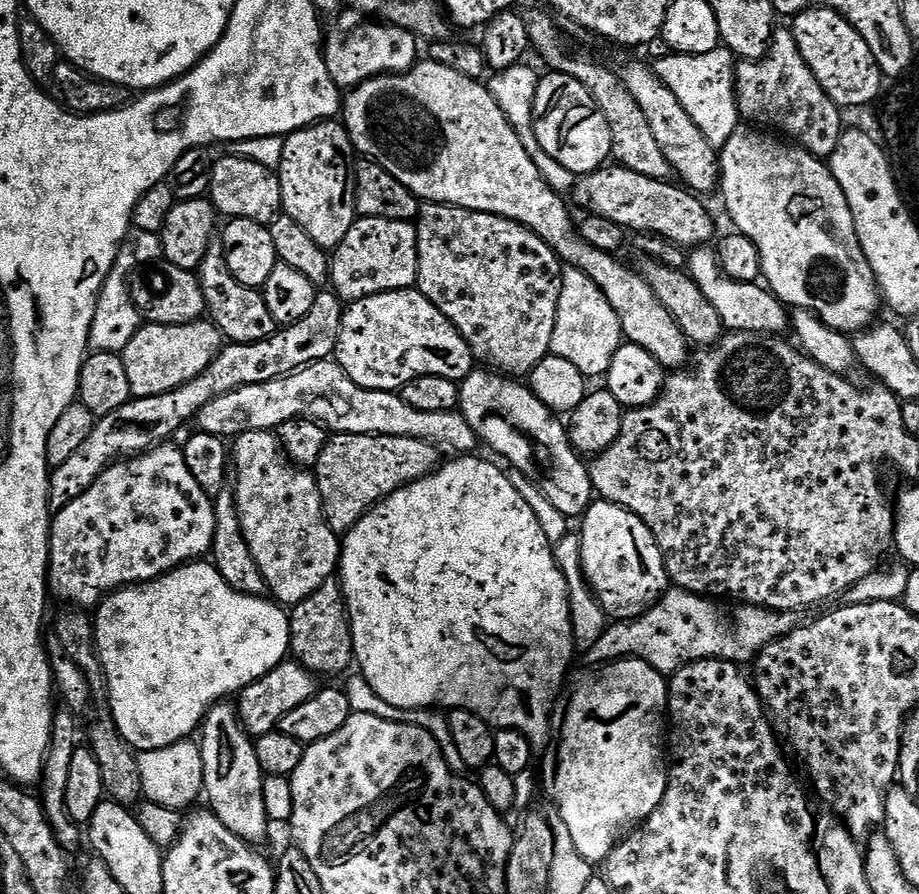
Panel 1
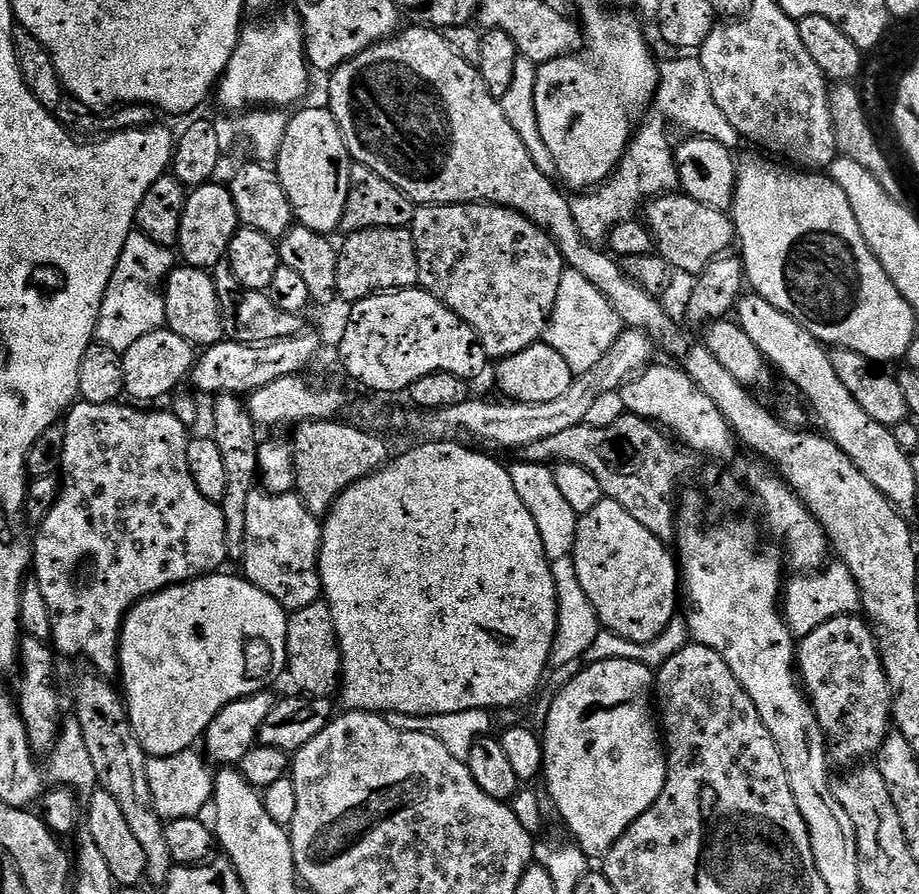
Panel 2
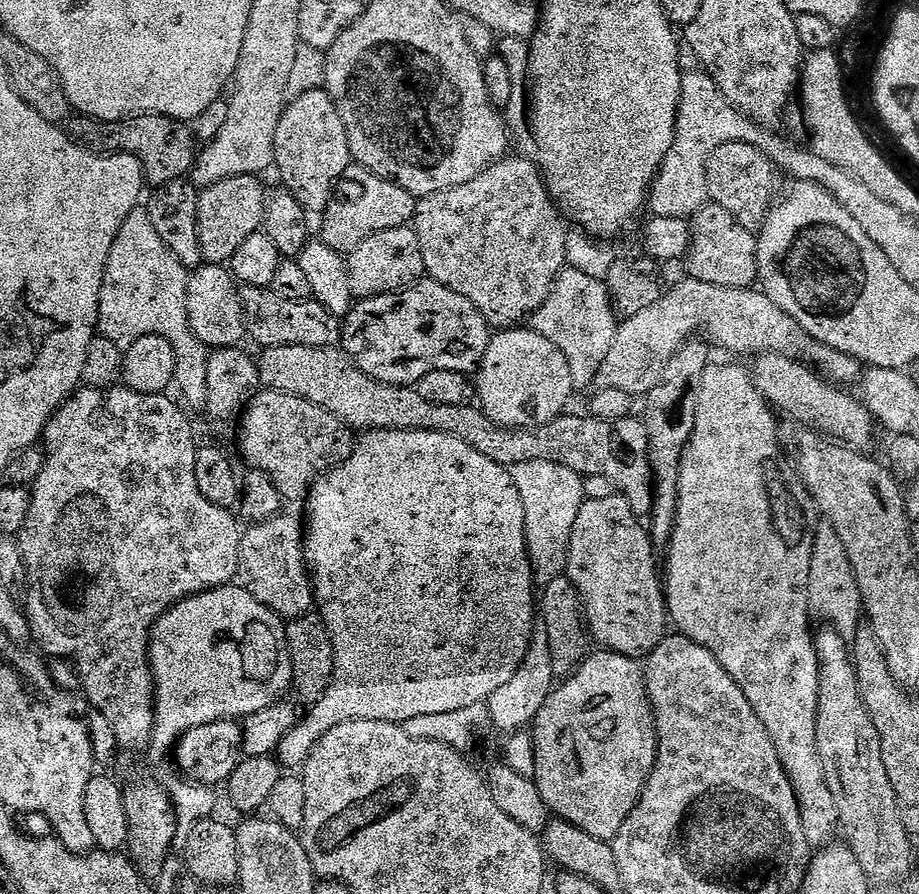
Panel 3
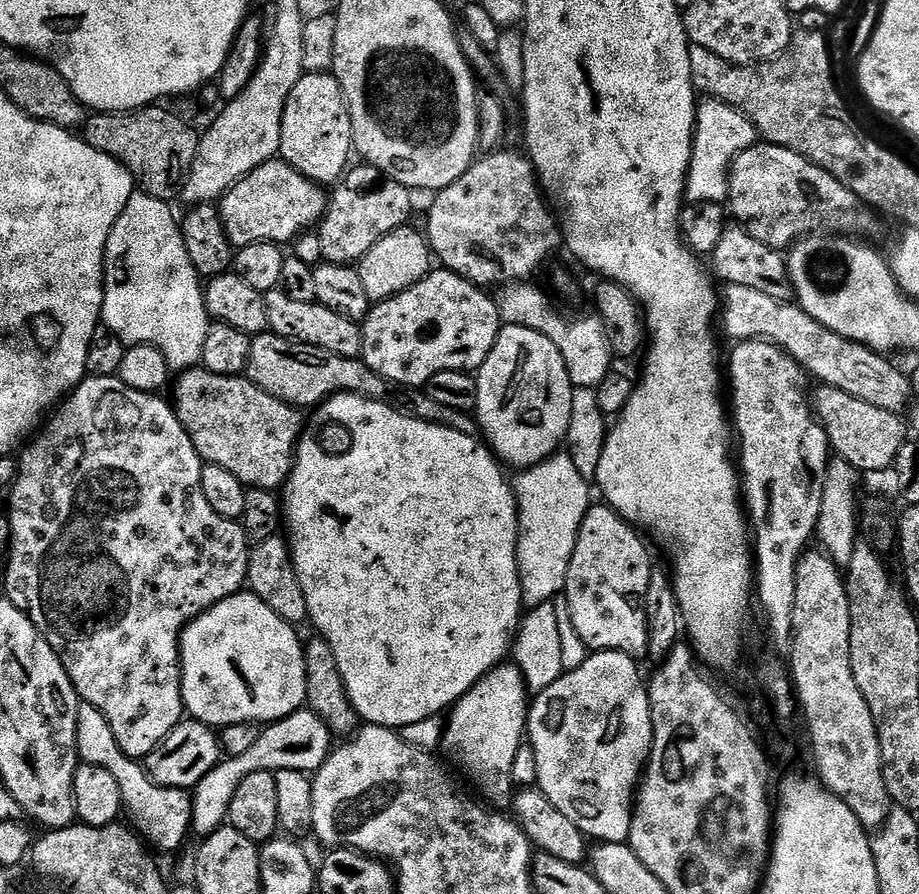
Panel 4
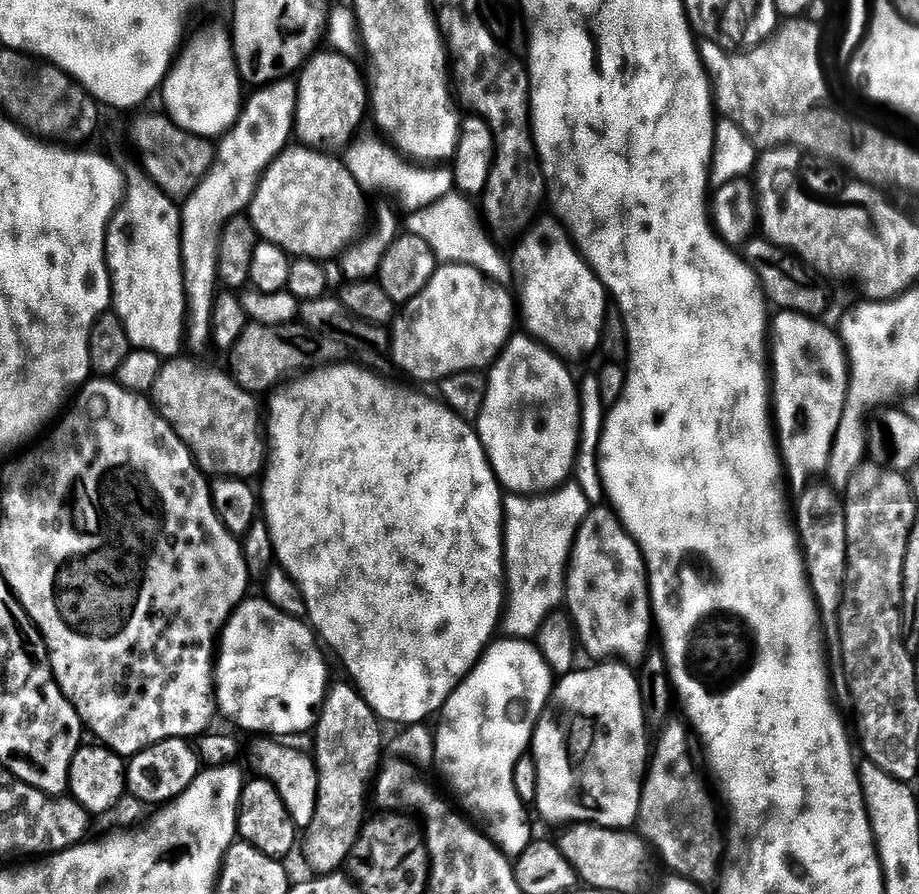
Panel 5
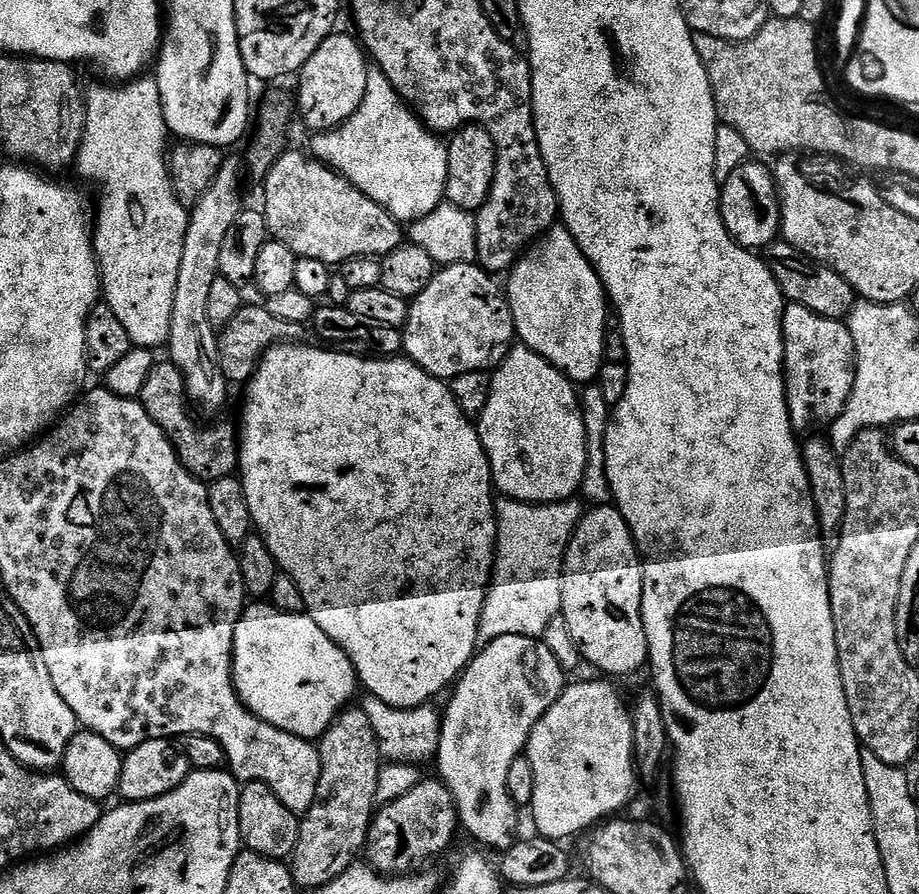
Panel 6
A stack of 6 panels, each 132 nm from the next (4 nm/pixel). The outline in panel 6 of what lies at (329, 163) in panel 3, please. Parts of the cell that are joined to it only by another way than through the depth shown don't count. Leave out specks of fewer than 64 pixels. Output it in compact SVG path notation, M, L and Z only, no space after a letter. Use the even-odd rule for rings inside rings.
M333 34L324 39L322 46L318 46L314 54L310 54L310 58L298 73L298 81L300 80L298 116L304 119L305 126L313 128L311 131L319 134L330 132L345 124L358 110L358 106L362 106L369 67L369 57L355 35Z

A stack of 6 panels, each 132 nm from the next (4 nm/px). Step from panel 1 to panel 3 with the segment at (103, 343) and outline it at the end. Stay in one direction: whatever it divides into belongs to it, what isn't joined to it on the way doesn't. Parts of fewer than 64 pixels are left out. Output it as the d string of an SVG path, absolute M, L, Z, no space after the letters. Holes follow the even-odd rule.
M136 207L126 218L126 222L122 222L122 230L118 230L118 238L114 238L114 246L110 250L108 261L104 267L104 285L100 288L98 332L99 335L110 338L110 342L114 342L114 346L125 350L130 346L134 346L134 342L138 342L138 338L146 338L147 336L161 336L162 338L166 338L174 346L174 354L176 355L175 391L180 391L181 397L179 396L179 399L183 401L189 409L192 407L194 411L204 414L208 411L208 403L206 402L206 366L208 365L208 354L210 350L202 342L198 342L198 338L190 326L190 318L186 314L186 286L188 285L189 275L189 269L184 268L182 262L178 262L178 258L174 258L174 254L170 254L170 250L166 250L166 242L162 242L162 238L158 238L158 230L154 230L154 222L149 218L147 211L145 211L143 207Z

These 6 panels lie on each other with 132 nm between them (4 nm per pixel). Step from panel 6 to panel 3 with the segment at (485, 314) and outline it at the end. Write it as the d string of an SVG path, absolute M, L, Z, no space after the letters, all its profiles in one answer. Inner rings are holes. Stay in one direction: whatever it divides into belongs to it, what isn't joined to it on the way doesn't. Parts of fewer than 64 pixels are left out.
M425 278L405 292L375 296L352 305L352 311L342 320L342 351L370 378L382 384L414 386L430 370L458 370L475 373L488 352L490 325L470 302L438 281Z

